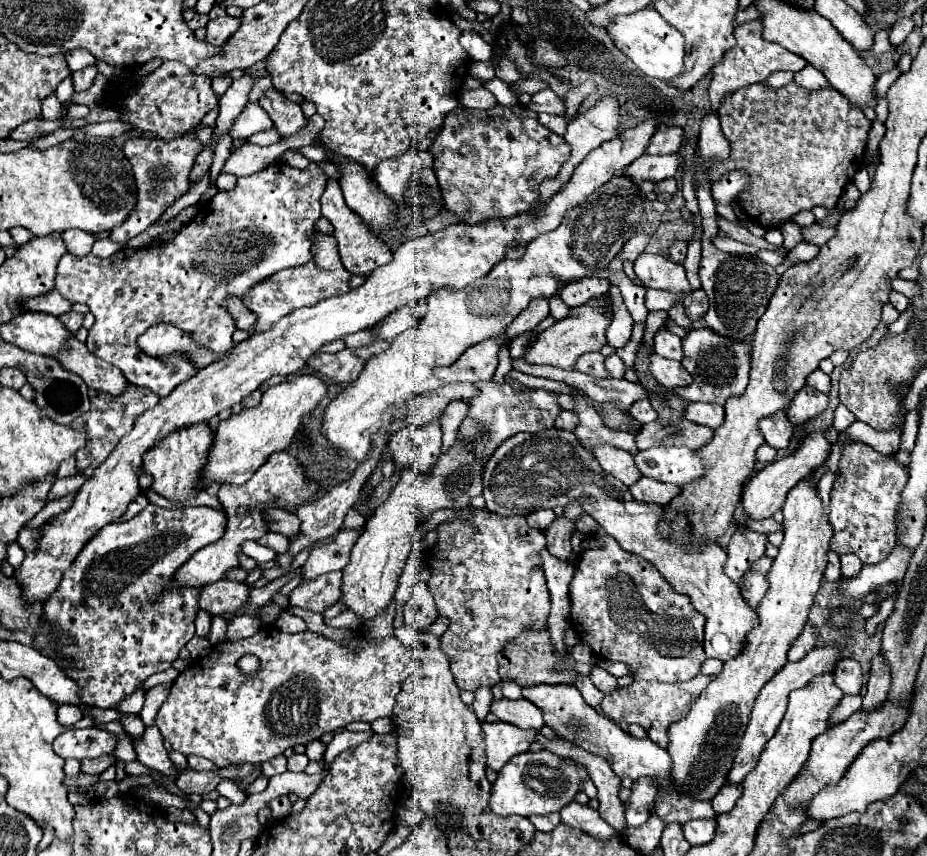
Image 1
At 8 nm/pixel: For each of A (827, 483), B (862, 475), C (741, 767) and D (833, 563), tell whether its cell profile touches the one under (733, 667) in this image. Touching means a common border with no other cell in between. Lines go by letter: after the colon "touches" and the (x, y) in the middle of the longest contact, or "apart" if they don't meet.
A: touches (821, 500)
B: touches (832, 531)
C: touches (749, 719)
D: touches (826, 563)

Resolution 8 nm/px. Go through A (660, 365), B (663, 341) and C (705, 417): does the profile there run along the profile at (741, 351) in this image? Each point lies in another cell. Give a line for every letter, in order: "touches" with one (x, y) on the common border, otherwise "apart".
A: touches (688, 372)
B: touches (682, 350)
C: touches (706, 402)

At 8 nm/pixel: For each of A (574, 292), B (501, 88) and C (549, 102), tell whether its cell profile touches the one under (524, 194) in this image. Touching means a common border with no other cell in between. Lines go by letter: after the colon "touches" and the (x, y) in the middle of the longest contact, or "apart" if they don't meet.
A: apart
B: touches (509, 107)
C: touches (531, 109)

